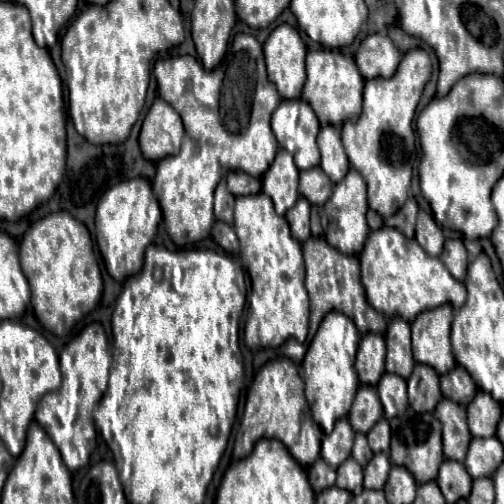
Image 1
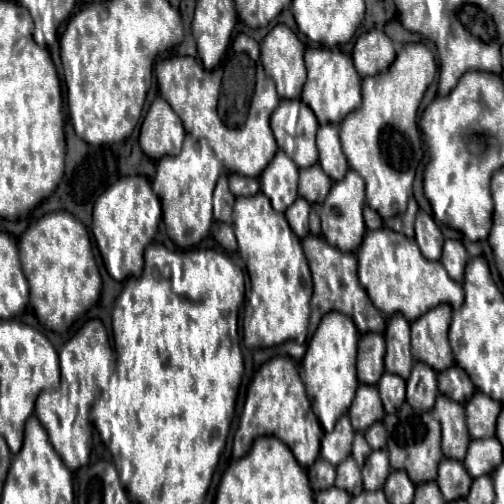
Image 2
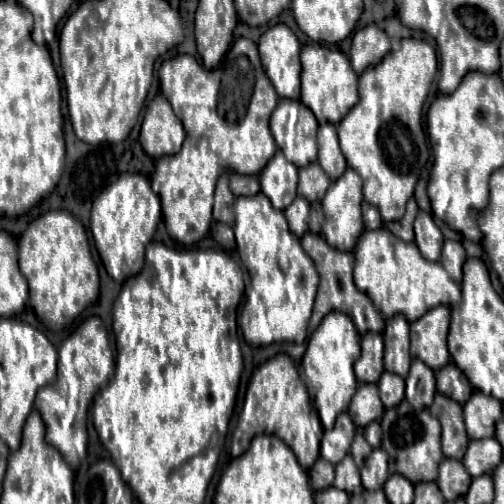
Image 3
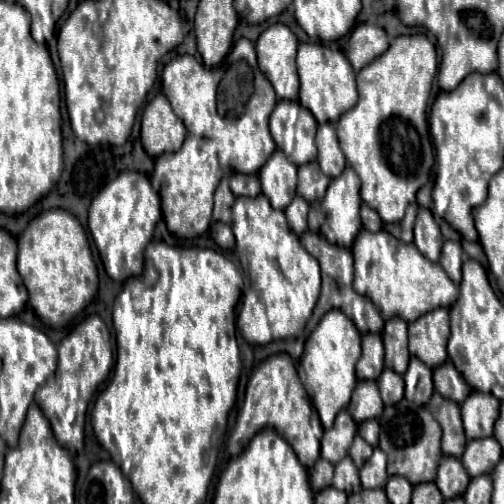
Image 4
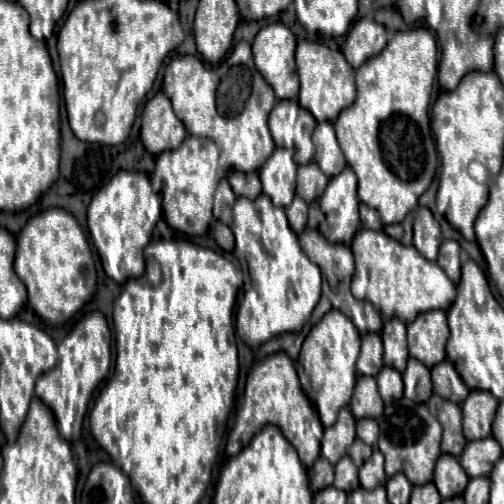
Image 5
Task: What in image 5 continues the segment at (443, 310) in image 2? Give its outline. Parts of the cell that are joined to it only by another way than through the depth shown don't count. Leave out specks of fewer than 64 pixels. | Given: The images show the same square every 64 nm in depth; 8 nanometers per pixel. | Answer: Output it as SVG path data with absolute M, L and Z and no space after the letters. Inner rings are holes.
M422 312L408 324L408 352L424 366L432 368L446 358L444 346L448 340L446 312Z

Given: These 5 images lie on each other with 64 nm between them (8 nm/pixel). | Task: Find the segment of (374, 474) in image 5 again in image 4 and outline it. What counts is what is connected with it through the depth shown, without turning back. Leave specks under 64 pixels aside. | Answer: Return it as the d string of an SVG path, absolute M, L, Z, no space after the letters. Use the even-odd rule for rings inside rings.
M374 448L374 454L366 460L360 470L362 488L384 488L388 474L386 474L386 456L380 448Z

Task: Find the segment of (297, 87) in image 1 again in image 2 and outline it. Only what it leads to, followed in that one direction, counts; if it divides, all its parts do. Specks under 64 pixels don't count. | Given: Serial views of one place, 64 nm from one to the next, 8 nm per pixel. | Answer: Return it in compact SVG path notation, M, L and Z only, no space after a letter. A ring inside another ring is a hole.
M276 24L262 40L260 58L280 98L300 98L306 76L302 56L304 44L286 24Z

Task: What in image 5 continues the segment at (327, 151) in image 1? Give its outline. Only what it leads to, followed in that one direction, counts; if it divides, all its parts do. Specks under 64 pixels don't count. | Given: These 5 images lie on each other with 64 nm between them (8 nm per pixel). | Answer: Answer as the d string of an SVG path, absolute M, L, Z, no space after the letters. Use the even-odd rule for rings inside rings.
M322 122L316 126L314 134L312 134L312 142L316 146L316 164L320 164L322 172L332 178L338 176L346 162L344 162L344 154L336 142L336 134L334 134L334 126L332 122Z

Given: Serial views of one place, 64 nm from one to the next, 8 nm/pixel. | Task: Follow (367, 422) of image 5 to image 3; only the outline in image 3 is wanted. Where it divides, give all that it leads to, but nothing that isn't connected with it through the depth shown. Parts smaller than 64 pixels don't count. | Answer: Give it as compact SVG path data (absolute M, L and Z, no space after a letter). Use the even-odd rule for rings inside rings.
M378 422L368 424L368 426L362 430L362 434L364 434L364 438L368 440L368 444L370 444L372 448L378 448L378 446L380 446L380 424L378 424Z

